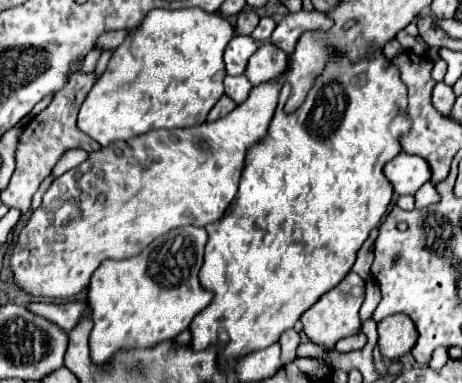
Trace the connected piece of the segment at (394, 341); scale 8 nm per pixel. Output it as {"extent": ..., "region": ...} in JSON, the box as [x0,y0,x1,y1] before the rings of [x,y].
{"extent":[378,314,418,360],"region":[[[392,314],[378,322],[378,346],[384,358],[398,360],[414,348],[418,340],[416,326],[406,314]]]}

